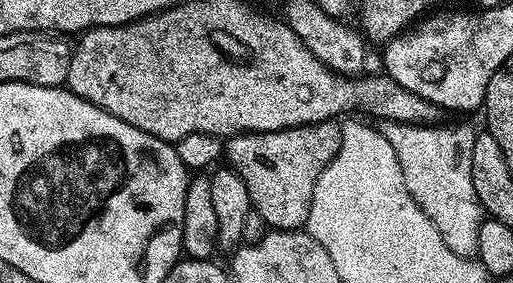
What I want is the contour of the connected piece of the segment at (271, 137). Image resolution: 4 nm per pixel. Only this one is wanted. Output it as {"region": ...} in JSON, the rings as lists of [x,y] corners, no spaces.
{"region":[[[334,120],[279,132],[243,132],[225,141],[224,156],[229,167],[244,178],[253,211],[257,215],[259,212],[271,229],[298,230],[310,213],[312,190],[316,190],[320,174],[336,158],[336,150],[340,150],[341,137],[341,127]]]}

